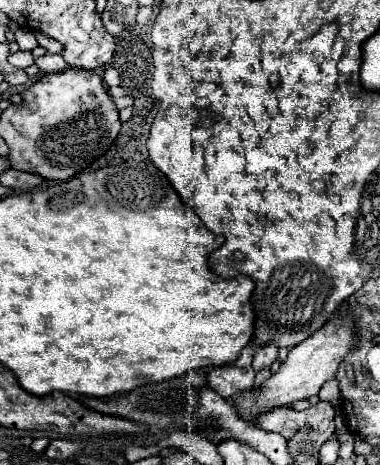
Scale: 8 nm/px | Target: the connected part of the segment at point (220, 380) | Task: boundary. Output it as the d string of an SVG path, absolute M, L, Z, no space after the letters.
M225 365L225 367L215 367L209 371L209 383L211 389L215 389L221 397L229 399L231 395L239 391L247 391L253 387L255 381L255 371L253 367L235 367L235 365Z

